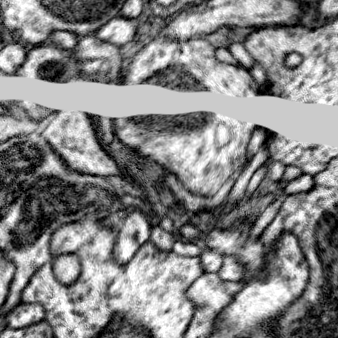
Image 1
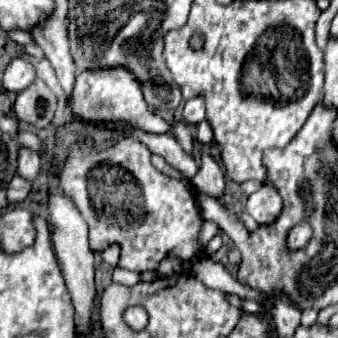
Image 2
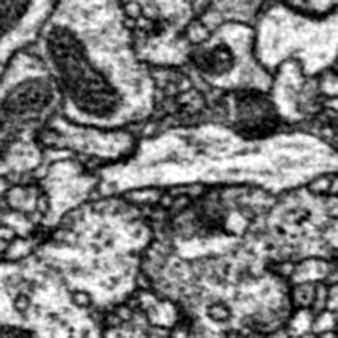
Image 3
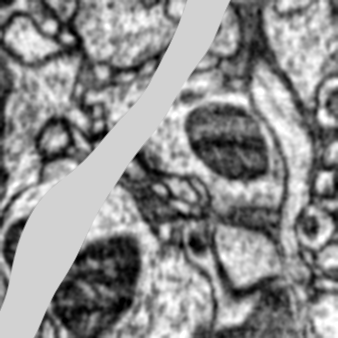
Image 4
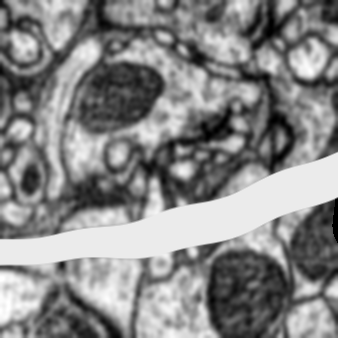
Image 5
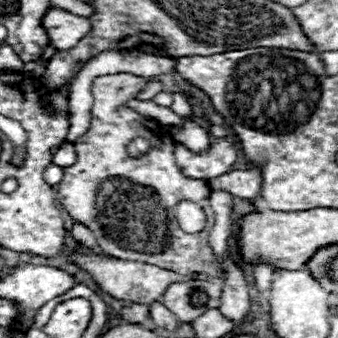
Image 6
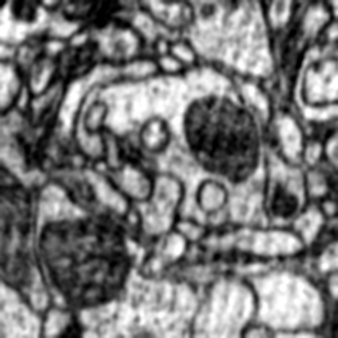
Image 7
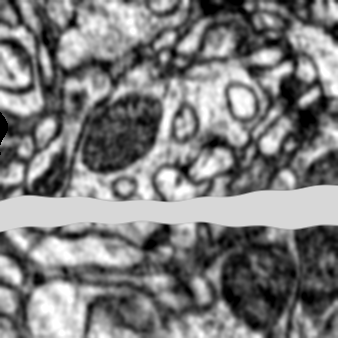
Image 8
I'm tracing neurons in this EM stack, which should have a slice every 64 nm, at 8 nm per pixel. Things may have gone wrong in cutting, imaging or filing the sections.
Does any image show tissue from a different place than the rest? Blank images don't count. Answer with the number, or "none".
3

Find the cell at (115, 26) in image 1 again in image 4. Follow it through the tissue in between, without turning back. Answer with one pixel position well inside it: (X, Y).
(325, 186)

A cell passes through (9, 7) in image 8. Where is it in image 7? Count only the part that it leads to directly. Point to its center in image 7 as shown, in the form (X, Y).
(334, 32)

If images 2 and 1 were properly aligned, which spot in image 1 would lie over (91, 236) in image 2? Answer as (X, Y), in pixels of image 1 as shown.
(191, 43)

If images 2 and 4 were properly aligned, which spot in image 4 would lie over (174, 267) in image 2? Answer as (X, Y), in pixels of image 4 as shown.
(140, 73)

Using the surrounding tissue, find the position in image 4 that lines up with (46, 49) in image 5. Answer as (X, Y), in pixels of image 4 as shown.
(318, 103)

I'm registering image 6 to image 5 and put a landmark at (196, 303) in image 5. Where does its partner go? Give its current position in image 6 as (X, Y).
(279, 147)

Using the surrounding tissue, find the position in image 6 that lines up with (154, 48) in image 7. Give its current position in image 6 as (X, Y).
(54, 141)

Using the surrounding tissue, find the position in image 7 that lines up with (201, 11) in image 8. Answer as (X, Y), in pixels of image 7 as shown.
(136, 20)

